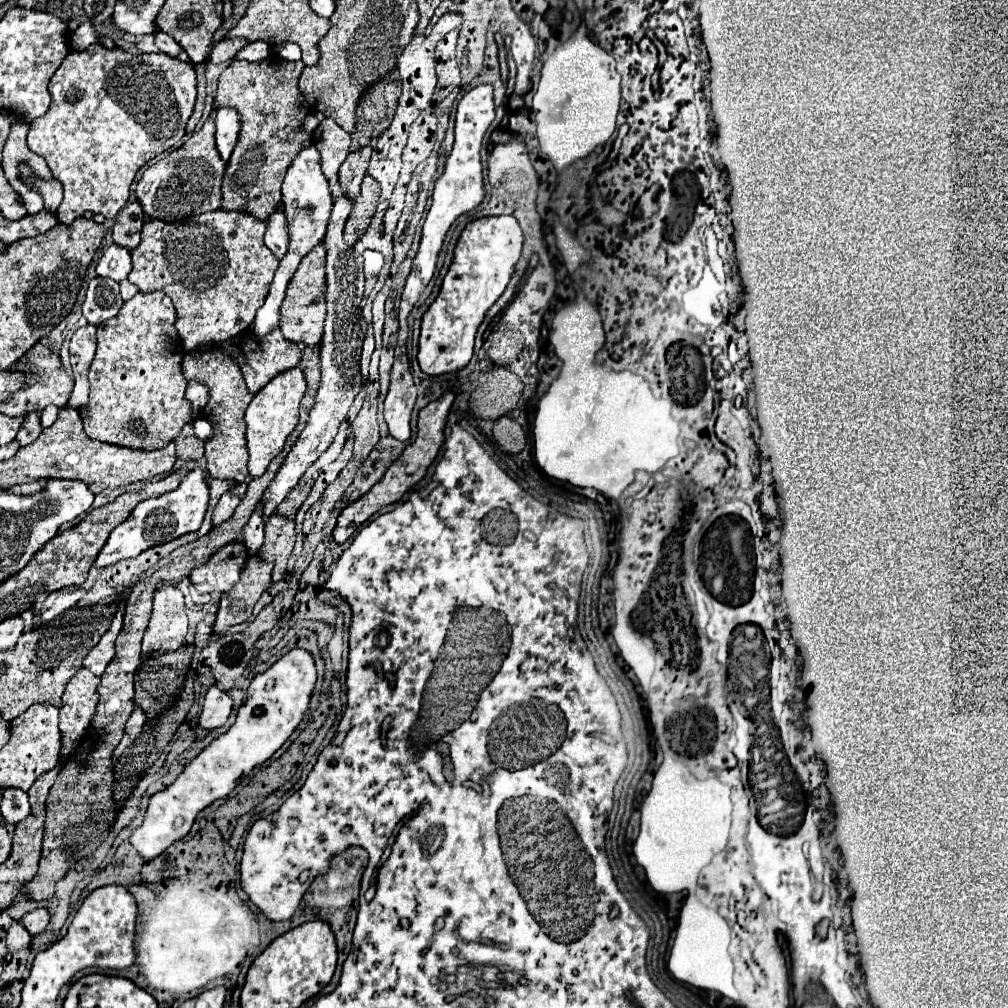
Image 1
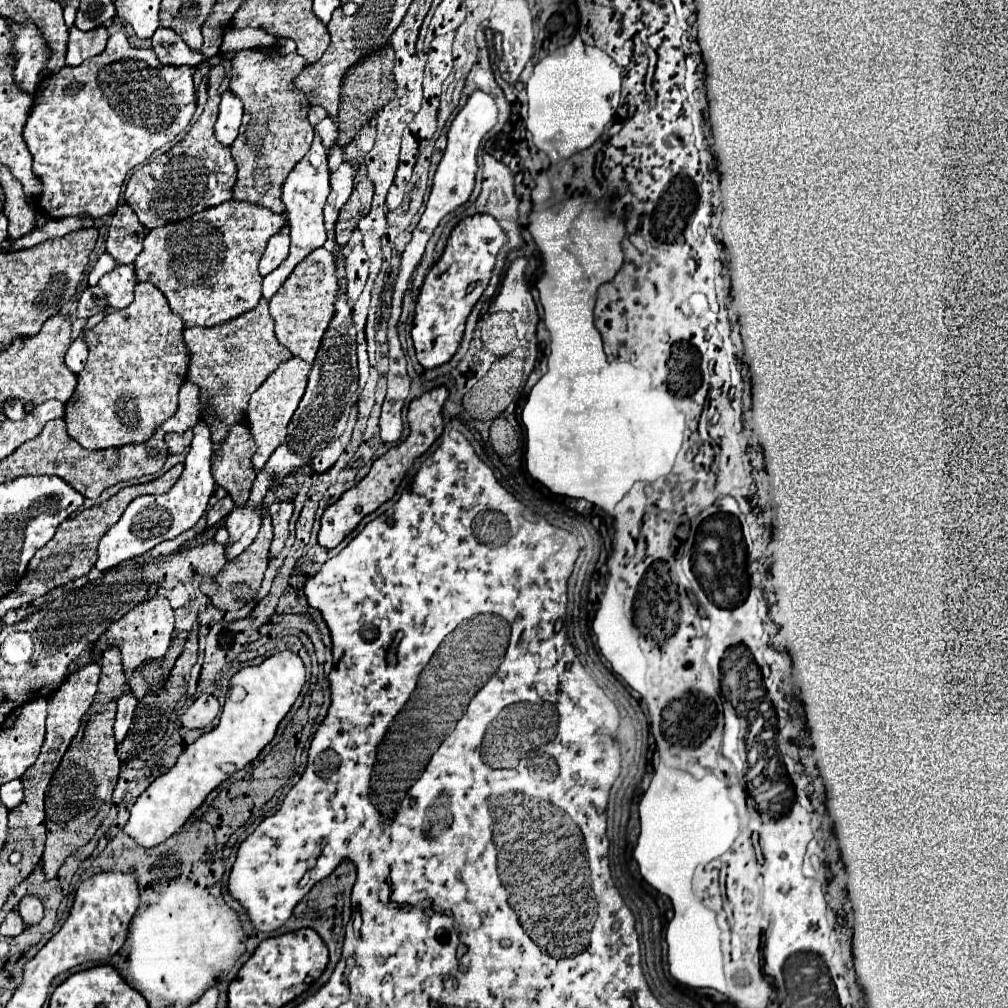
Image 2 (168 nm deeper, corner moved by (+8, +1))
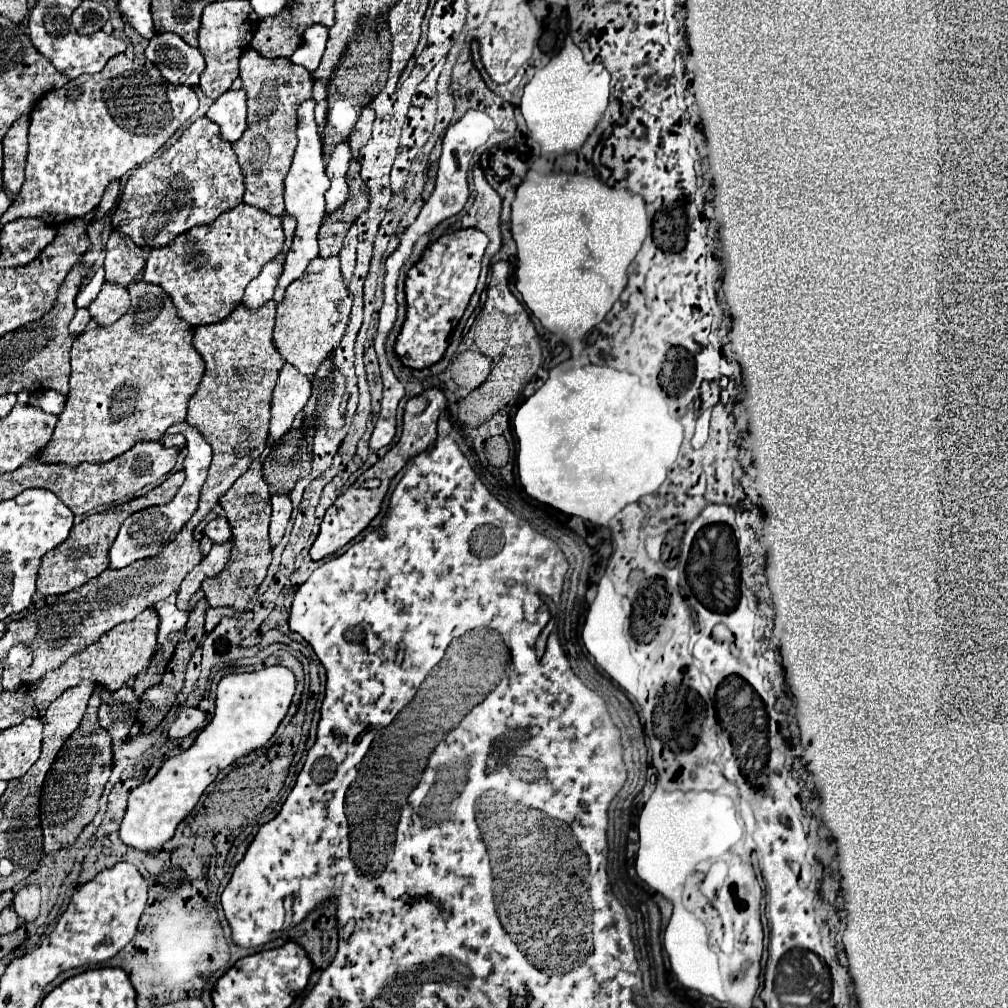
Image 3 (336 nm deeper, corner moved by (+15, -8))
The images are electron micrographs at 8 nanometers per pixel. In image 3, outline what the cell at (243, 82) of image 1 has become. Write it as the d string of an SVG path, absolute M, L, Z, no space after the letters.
M246 49L240 57L240 79L246 91L246 131L232 143L244 173L244 203L256 205L270 215L284 215L284 177L290 171L296 149L296 109L302 101L312 97L312 75L302 65L294 65L286 57L268 59Z

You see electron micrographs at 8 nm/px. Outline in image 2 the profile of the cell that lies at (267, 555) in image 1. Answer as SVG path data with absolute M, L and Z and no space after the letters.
M275 500L273 504L269 504L269 512L271 512L271 518L273 518L273 542L271 542L271 558L275 558L283 546L285 546L285 540L289 538L289 518L293 514L293 504L291 502L279 502Z

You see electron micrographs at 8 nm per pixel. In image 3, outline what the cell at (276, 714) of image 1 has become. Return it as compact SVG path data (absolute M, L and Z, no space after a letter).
M284 665L264 667L256 673L226 675L216 689L216 713L204 731L196 737L194 745L168 759L150 783L136 787L128 799L128 811L120 825L120 839L136 849L158 849L176 831L178 823L190 815L204 789L216 779L220 771L234 761L264 747L274 735L280 721L288 713L296 679Z

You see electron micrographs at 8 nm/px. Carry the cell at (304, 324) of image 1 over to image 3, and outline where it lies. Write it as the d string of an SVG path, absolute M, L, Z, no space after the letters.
M316 257L306 267L304 275L288 285L284 301L276 307L276 325L274 325L274 347L280 349L280 355L294 365L304 375L314 375L316 367L328 357L332 349L338 347L350 319L352 295L346 289L340 275L338 257Z

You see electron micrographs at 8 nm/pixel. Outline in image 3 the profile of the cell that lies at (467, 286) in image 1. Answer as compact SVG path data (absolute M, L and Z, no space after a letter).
M458 229L436 239L406 277L406 321L396 339L396 355L406 367L424 369L438 363L448 349L450 333L462 319L476 289L480 263L490 239L478 229Z

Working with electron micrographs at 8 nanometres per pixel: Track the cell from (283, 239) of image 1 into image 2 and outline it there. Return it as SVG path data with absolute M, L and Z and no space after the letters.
M279 232L275 234L275 238L271 238L271 242L263 252L263 258L259 262L259 274L261 276L271 274L275 268L279 268L279 264L287 258L287 254L289 254L289 234Z

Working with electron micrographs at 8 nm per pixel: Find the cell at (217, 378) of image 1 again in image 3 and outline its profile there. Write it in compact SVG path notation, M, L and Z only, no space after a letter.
M254 459L246 473L230 487L222 497L220 505L226 511L226 519L232 527L232 555L220 575L214 579L206 579L202 583L202 591L210 607L230 607L234 611L244 611L250 597L258 591L262 579L266 577L268 565L272 561L270 541L268 541L268 523L270 523L270 493L268 485L262 479L262 461Z

